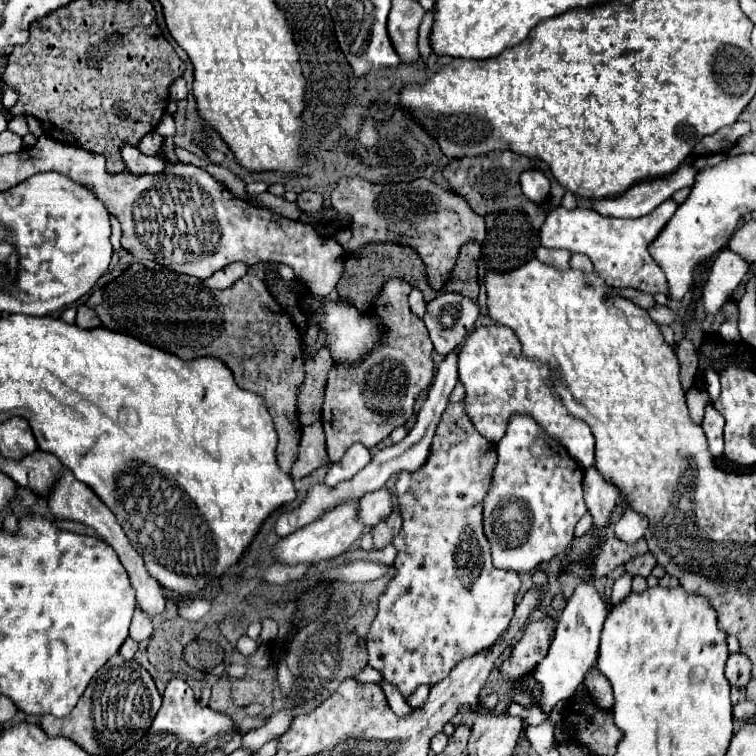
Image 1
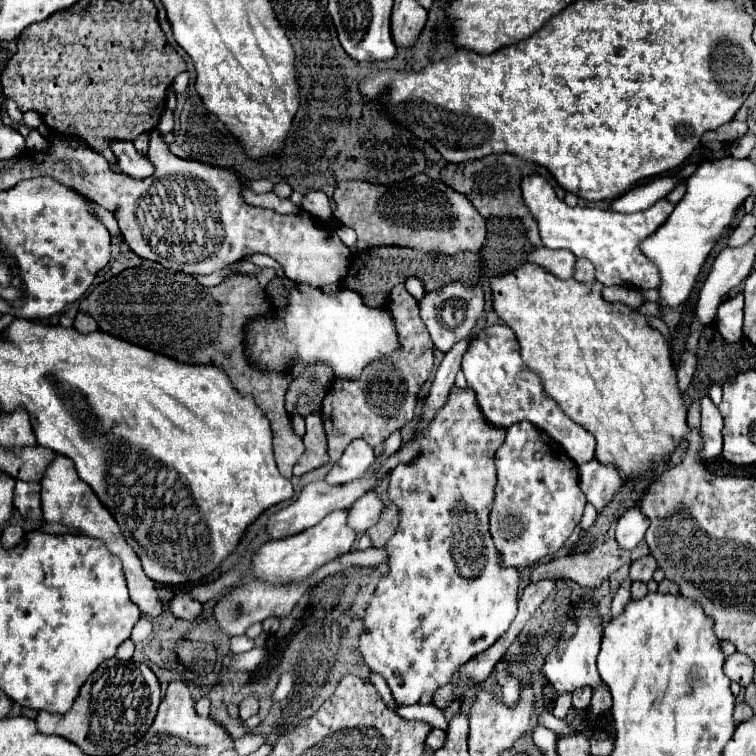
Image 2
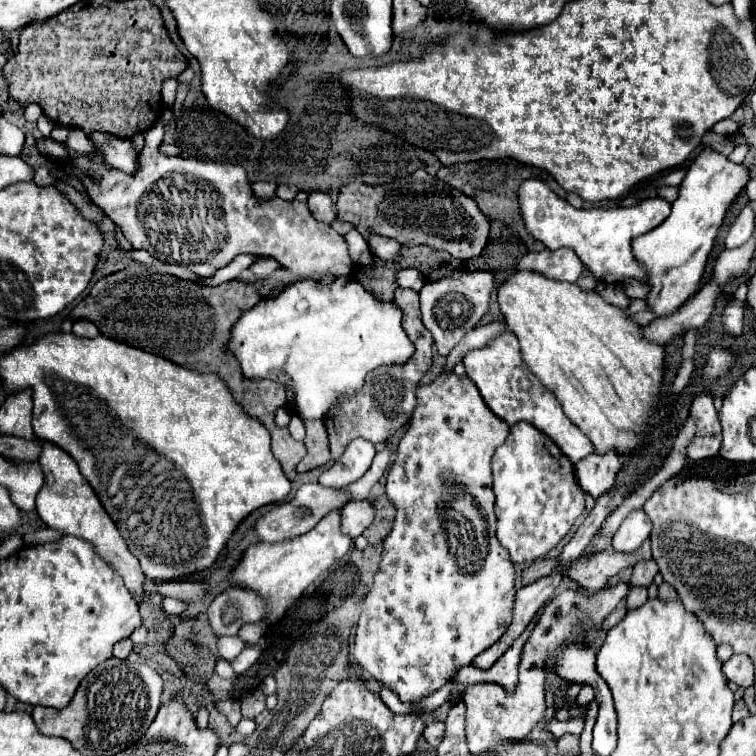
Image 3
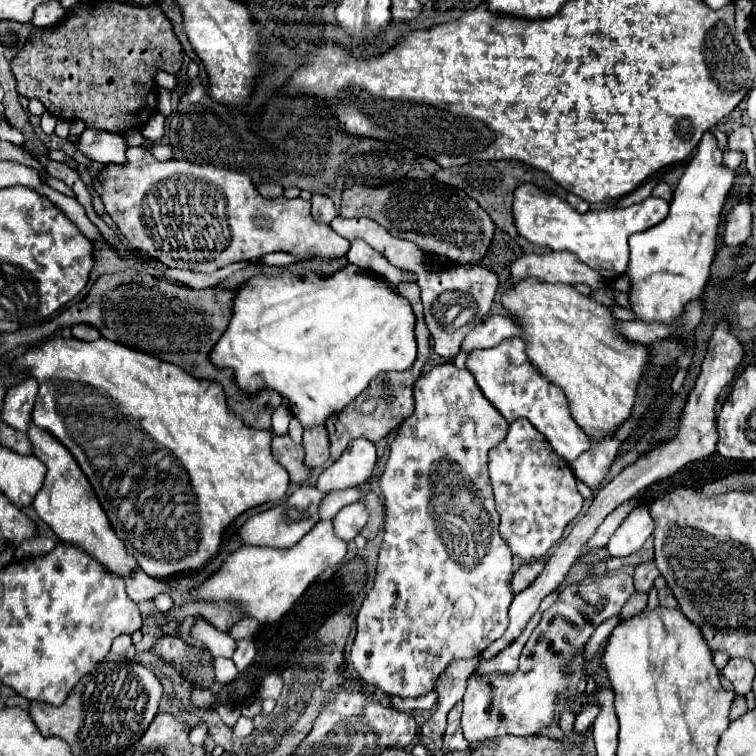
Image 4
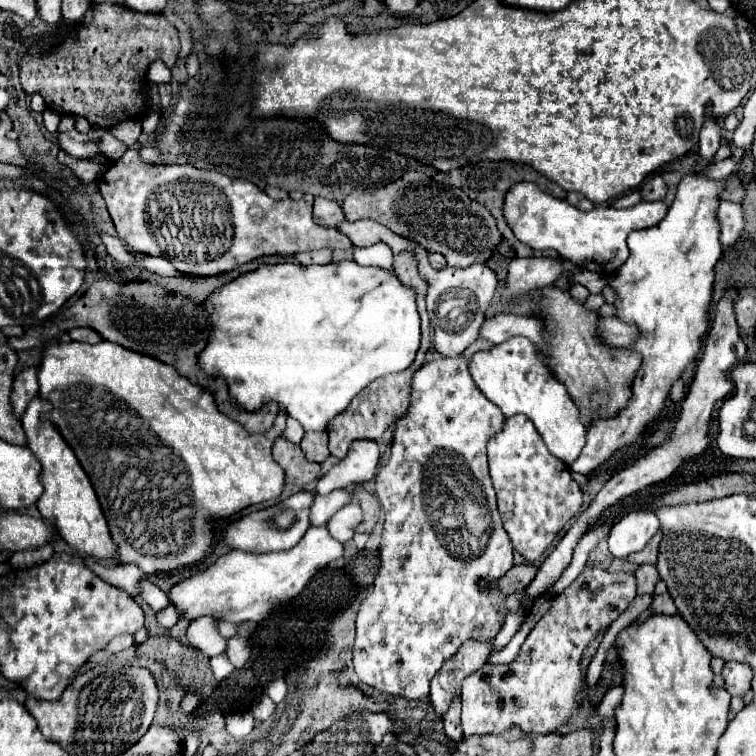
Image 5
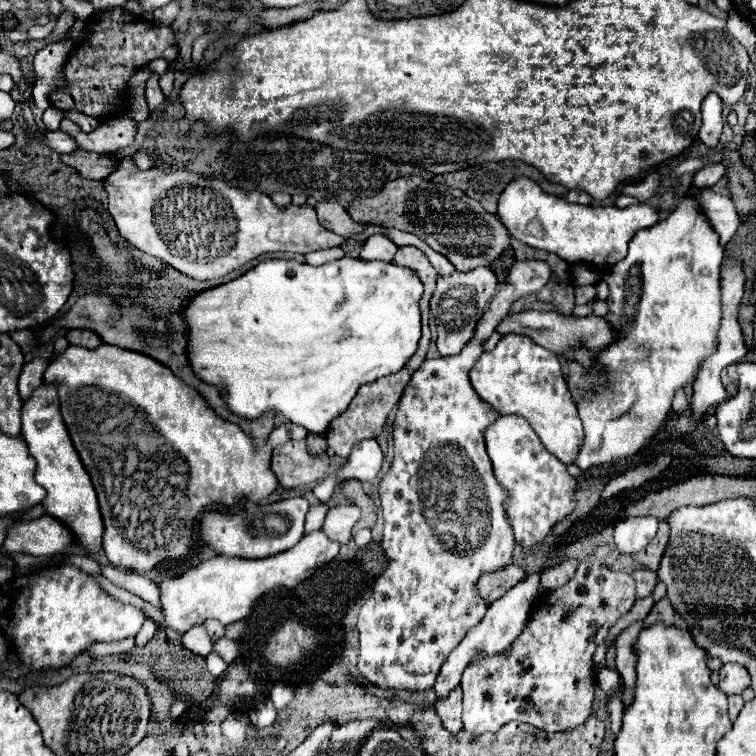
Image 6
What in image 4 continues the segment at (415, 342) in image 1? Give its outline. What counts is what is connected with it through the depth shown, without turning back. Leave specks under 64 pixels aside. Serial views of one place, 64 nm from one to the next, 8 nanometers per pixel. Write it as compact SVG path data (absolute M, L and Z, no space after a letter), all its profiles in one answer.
M400 282L398 292L404 294L416 314L416 340L418 340L418 356L416 362L412 364L412 368L404 370L404 372L392 372L392 374L380 374L376 376L368 388L352 402L348 404L340 414L334 416L334 422L326 422L326 430L330 434L330 454L334 460L338 460L342 456L342 452L346 450L346 446L356 440L356 438L366 438L370 442L378 442L382 440L388 432L396 430L404 418L408 418L414 410L414 400L412 400L412 386L416 382L416 378L422 372L424 362L430 358L430 332L424 320L424 312L422 312L422 304L420 304L420 286L416 282Z

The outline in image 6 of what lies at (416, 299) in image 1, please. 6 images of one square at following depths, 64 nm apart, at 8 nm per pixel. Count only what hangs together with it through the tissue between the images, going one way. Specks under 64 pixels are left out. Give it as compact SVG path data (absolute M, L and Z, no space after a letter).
M376 234L376 236L370 236L364 244L364 248L360 250L360 258L362 260L382 260L382 262L388 262L394 258L396 254L396 246L382 234Z

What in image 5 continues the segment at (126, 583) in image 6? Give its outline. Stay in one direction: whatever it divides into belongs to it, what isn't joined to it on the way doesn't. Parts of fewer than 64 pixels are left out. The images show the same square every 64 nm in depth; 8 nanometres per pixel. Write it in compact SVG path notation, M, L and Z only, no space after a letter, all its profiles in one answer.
M140 580L140 598L154 610L164 610L168 606L168 596L162 592L154 582L150 580Z

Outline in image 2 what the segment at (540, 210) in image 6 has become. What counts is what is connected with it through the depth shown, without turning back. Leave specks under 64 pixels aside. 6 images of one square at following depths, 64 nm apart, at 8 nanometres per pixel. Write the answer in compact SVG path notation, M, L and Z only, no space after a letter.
M538 174L526 176L522 180L522 198L526 208L534 216L540 238L546 248L566 248L574 252L578 258L586 258L596 268L596 280L604 286L632 286L632 288L658 288L660 278L654 264L650 264L644 254L638 250L638 242L650 236L660 224L666 222L674 204L668 200L658 200L644 212L634 214L618 214L602 208L570 208L566 202L558 200L554 188Z

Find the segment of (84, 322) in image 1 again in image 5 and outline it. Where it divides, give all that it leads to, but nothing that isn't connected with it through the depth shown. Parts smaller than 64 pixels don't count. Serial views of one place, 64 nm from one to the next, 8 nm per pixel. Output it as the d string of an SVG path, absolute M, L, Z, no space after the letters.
M74 328L70 330L70 338L76 342L88 342L88 344L98 344L102 340L98 332L92 328Z

